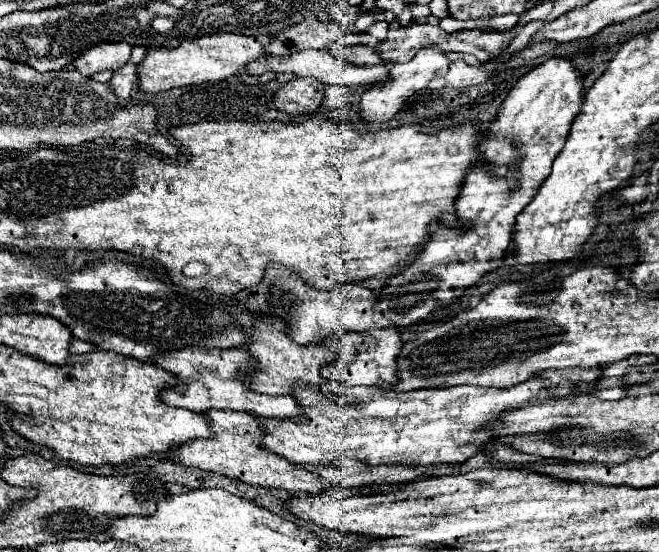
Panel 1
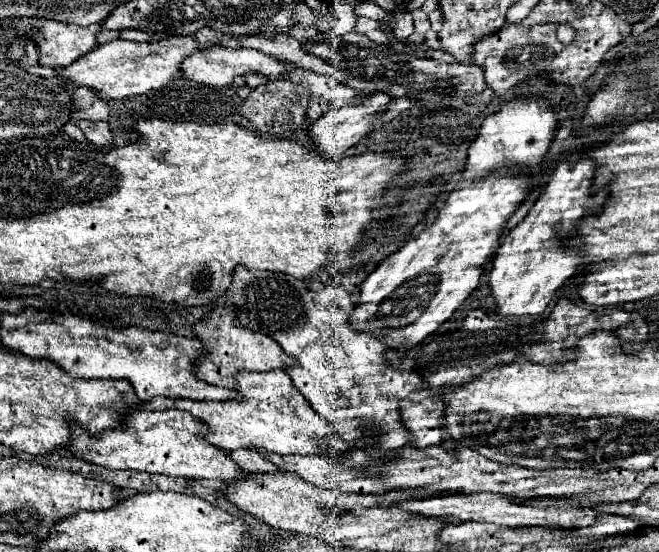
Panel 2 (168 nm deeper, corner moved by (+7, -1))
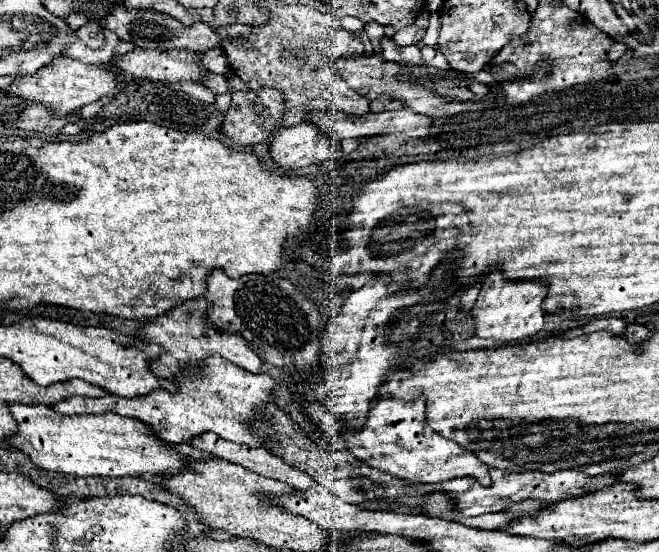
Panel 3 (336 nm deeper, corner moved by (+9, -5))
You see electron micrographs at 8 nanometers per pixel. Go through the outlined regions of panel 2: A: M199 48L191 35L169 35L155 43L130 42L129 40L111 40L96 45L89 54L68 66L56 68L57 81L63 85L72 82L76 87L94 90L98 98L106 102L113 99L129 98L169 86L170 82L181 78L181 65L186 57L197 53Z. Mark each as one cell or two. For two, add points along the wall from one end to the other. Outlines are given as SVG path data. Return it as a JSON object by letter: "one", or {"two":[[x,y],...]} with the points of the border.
{"A":"one"}

